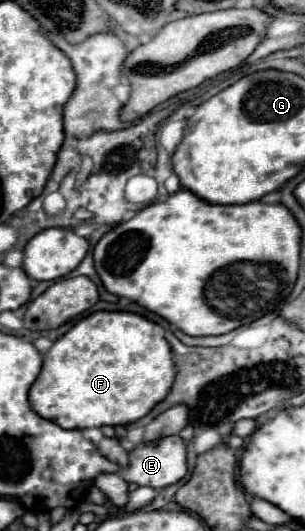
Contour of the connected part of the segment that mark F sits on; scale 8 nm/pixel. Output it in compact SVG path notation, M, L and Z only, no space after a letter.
M97 311L77 321L59 337L43 357L43 369L29 389L31 407L63 429L87 429L103 425L129 425L145 417L163 397L167 397L175 379L171 345L161 325L125 311Z

